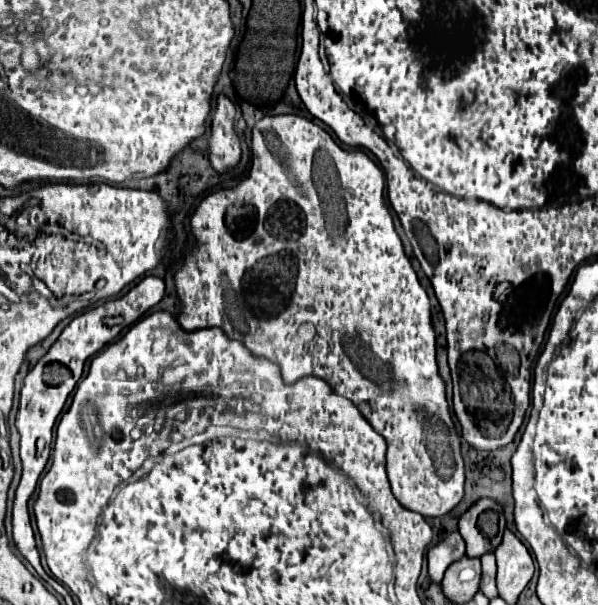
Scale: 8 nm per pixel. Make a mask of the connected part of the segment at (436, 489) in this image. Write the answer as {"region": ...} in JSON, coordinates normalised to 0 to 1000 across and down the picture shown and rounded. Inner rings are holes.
{"region":[[[443,190],[436,193],[420,217],[420,283],[410,296],[396,299],[393,309],[383,312],[366,312],[346,322],[326,352],[319,355],[319,388],[326,395],[323,412],[306,431],[306,441],[293,451],[293,478],[299,491],[299,521],[296,534],[309,547],[329,547],[329,544],[346,544],[346,540],[366,540],[383,560],[403,564],[426,590],[443,590],[453,600],[460,600],[470,610],[470,623],[477,633],[493,633],[510,620],[533,623],[550,633],[560,653],[570,653],[584,660],[620,699],[620,706],[637,716],[647,729],[647,785],[654,795],[654,808],[661,825],[687,841],[697,845],[711,855],[737,855],[751,848],[771,825],[774,825],[774,802],[778,802],[778,765],[771,752],[771,722],[761,712],[761,699],[754,693],[754,676],[744,656],[744,630],[734,620],[731,607],[731,590],[727,590],[727,547],[721,537],[721,507],[717,507],[717,491],[711,478],[704,474],[697,451],[687,441],[687,431],[681,428],[674,415],[674,402],[657,375],[654,352],[644,339],[640,314],[644,291],[640,283],[600,246],[574,246],[570,240],[560,236],[560,230],[527,207],[523,200],[500,193],[500,190]],[[543,339],[554,345],[584,345],[580,369],[570,372],[570,349],[560,359],[560,365],[547,365],[543,359]],[[503,534],[527,534],[530,554],[523,564],[507,567],[497,557],[497,544]]]}

